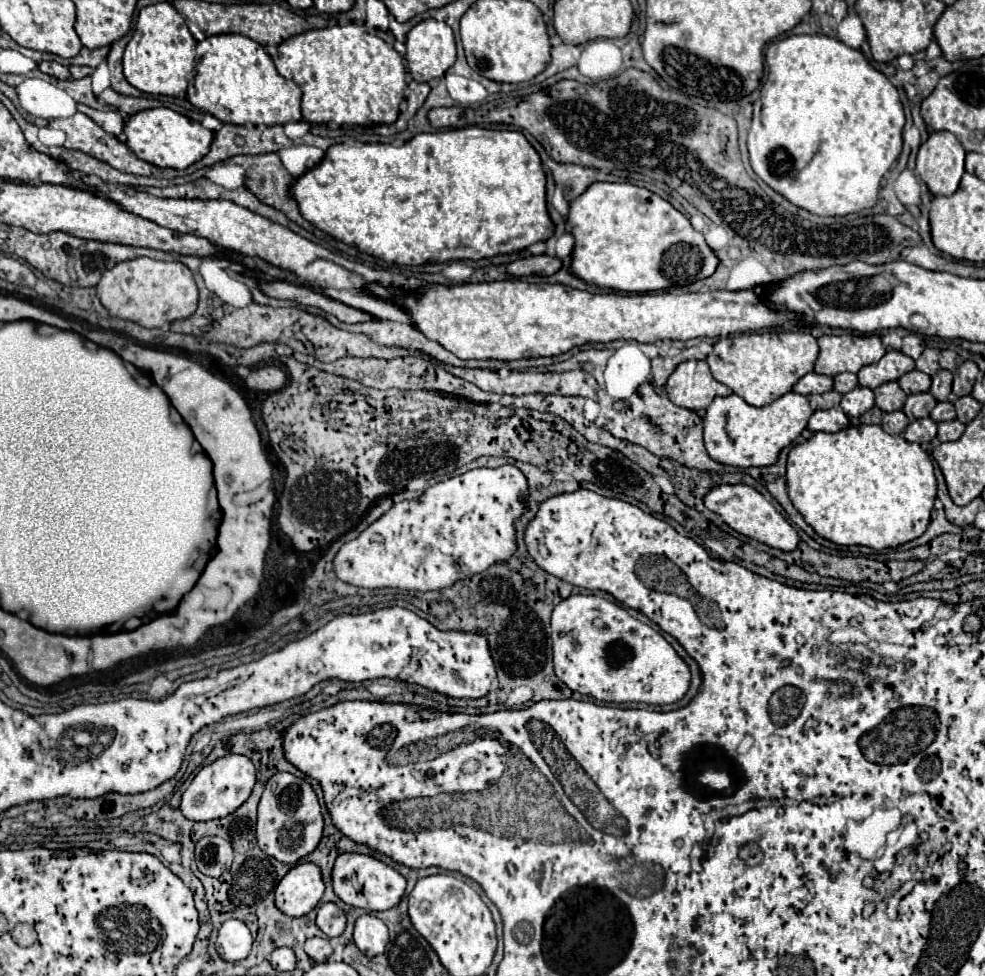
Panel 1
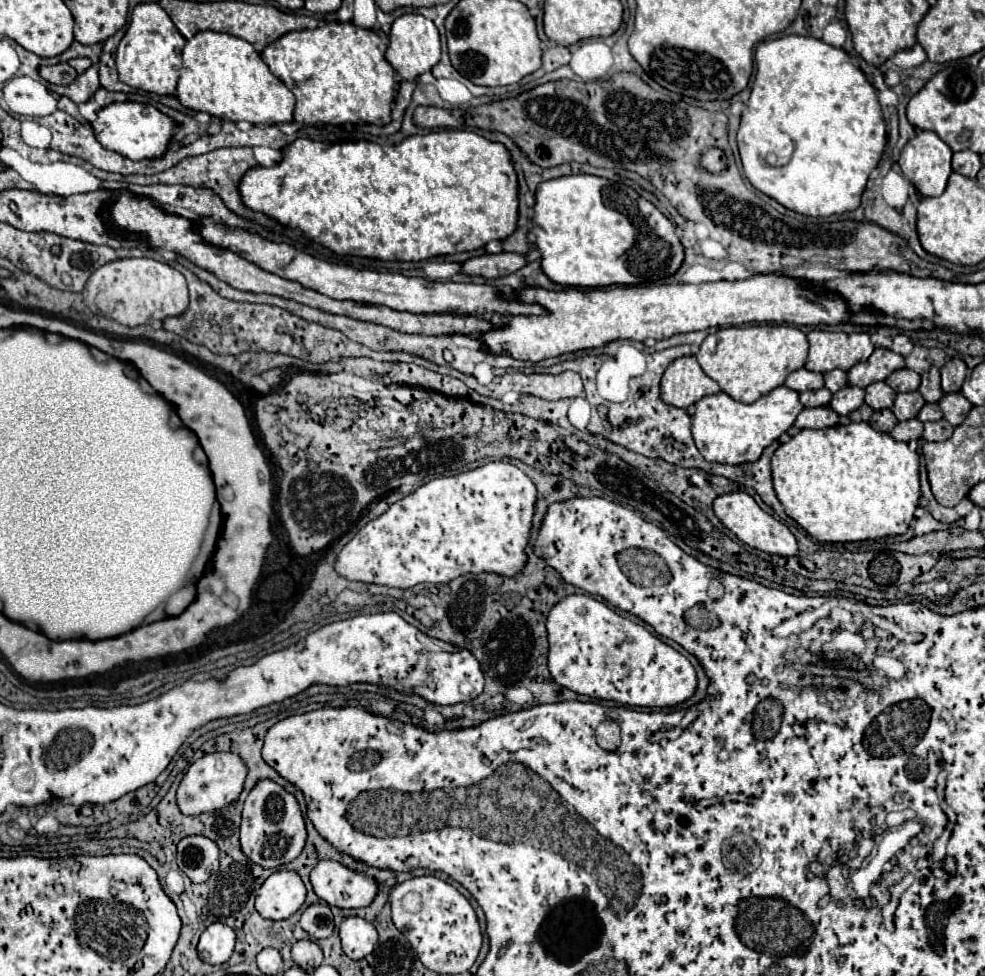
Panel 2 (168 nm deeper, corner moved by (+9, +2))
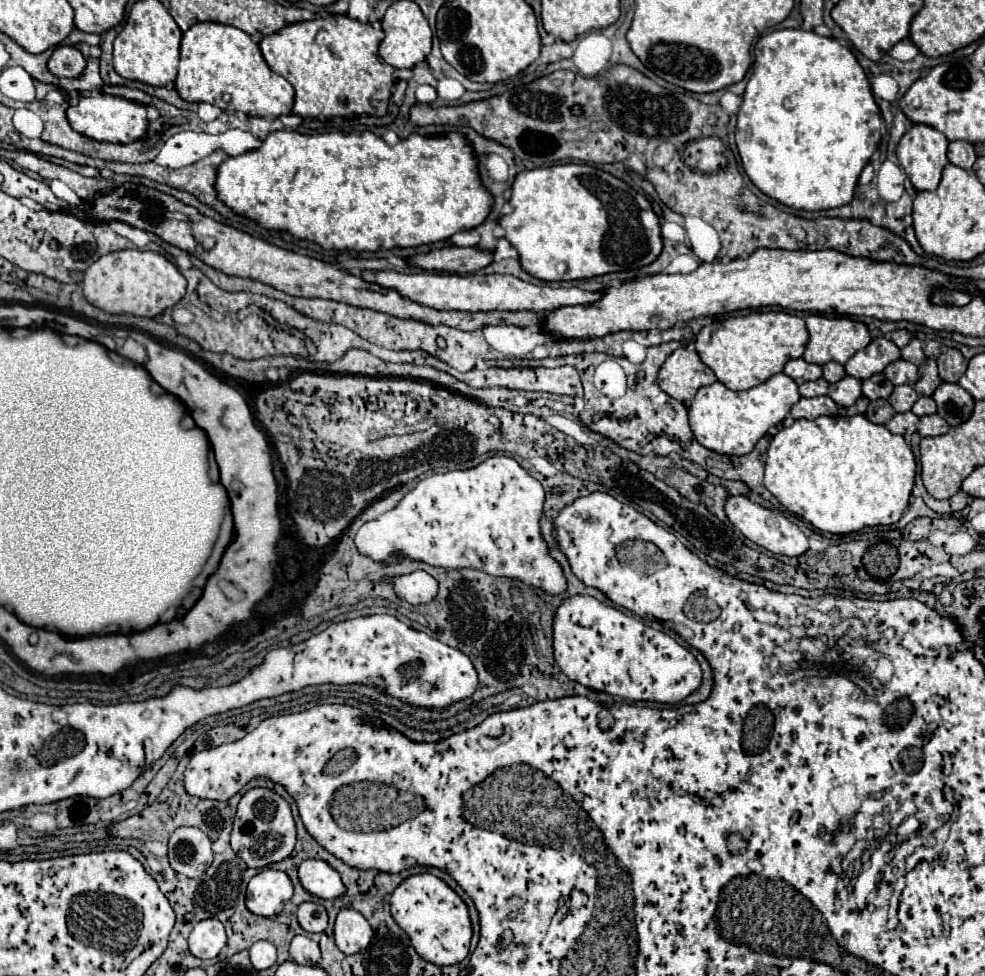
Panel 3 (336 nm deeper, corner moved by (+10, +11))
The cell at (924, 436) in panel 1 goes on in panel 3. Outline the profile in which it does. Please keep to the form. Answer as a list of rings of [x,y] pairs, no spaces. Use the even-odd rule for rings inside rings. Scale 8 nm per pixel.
[[[912,412],[896,414],[896,416],[886,424],[886,428],[888,428],[892,434],[900,434],[900,436],[904,436],[906,440],[910,440],[910,436],[916,432],[916,426],[918,426],[918,416],[912,414]]]

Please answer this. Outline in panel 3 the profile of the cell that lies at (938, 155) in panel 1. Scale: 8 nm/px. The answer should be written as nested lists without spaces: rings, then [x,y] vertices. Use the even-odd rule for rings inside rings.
[[[914,124],[900,140],[896,155],[916,190],[936,190],[940,174],[948,164],[948,140],[926,124]]]

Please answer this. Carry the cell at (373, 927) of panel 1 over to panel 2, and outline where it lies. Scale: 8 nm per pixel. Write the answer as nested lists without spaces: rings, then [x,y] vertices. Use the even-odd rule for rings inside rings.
[[[347,917],[339,927],[341,945],[347,957],[363,959],[373,953],[377,943],[377,929],[363,917]]]

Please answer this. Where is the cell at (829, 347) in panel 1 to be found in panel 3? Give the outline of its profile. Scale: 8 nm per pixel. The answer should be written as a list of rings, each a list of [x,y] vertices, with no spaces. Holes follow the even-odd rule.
[[[808,314],[806,328],[810,332],[810,342],[802,358],[818,366],[832,360],[846,364],[858,350],[870,344],[868,328],[852,318]]]

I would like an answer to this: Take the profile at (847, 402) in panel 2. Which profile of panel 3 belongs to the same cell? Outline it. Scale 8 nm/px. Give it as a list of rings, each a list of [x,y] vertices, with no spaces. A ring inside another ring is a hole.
[[[844,376],[842,380],[830,384],[830,392],[828,392],[828,396],[842,408],[852,406],[860,394],[862,394],[862,382],[852,376]]]

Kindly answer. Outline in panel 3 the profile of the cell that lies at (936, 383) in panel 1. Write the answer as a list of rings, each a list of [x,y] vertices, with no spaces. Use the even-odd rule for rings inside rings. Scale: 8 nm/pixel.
[[[926,358],[924,364],[920,366],[920,378],[914,384],[914,390],[918,390],[920,396],[932,396],[932,392],[938,388],[940,384],[940,376],[936,370],[936,360],[934,358]]]

